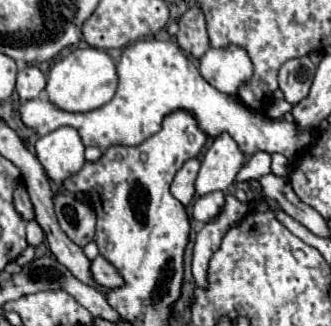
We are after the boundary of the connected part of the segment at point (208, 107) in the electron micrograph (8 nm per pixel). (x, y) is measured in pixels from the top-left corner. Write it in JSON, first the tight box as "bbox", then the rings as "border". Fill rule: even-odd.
{"bbox":[19,37,313,159],"border":[[[151,37],[135,41],[133,45],[123,49],[123,55],[117,63],[117,73],[119,73],[117,93],[103,107],[89,113],[69,113],[55,107],[51,101],[31,99],[31,101],[23,101],[19,107],[23,123],[27,127],[33,127],[39,135],[47,135],[59,127],[69,125],[79,131],[83,145],[93,145],[103,149],[109,149],[111,145],[131,147],[155,135],[161,127],[163,115],[183,107],[195,115],[199,129],[203,133],[215,139],[215,135],[227,131],[241,145],[241,151],[247,157],[253,155],[255,151],[267,151],[267,153],[277,151],[291,159],[293,155],[299,156],[313,139],[309,131],[299,131],[295,123],[289,123],[285,119],[263,121],[263,117],[257,111],[243,105],[239,97],[225,95],[215,87],[211,87],[201,77],[199,69],[187,59],[187,55],[175,43],[169,41],[165,43]]]}

